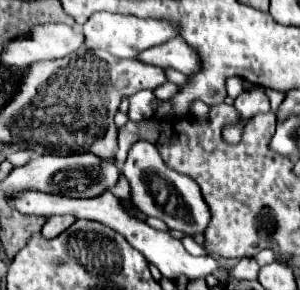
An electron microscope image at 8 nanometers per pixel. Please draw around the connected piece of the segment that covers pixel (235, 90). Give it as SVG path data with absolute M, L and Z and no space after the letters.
M229 77L229 79L225 81L225 89L227 89L227 95L235 99L239 93L245 91L245 81L243 81L241 77Z

